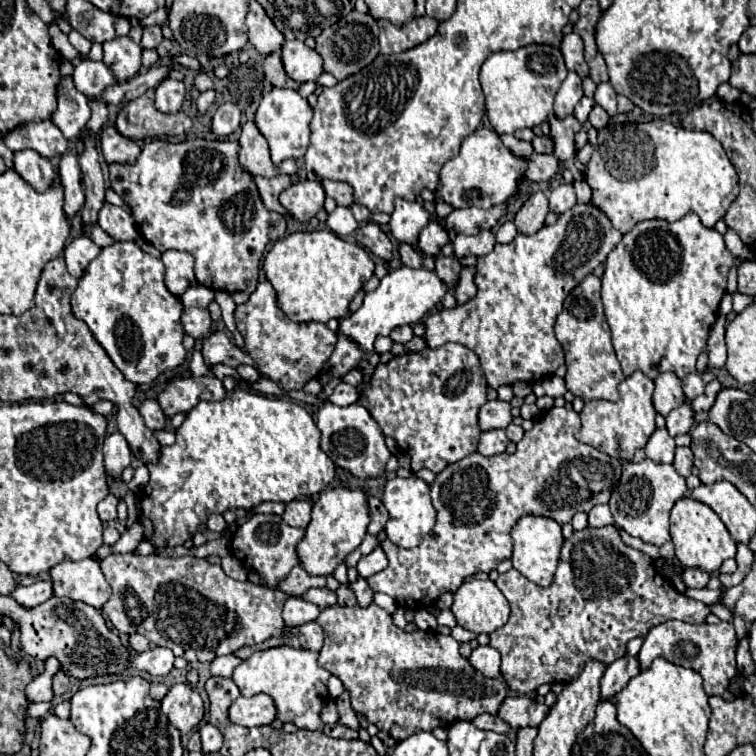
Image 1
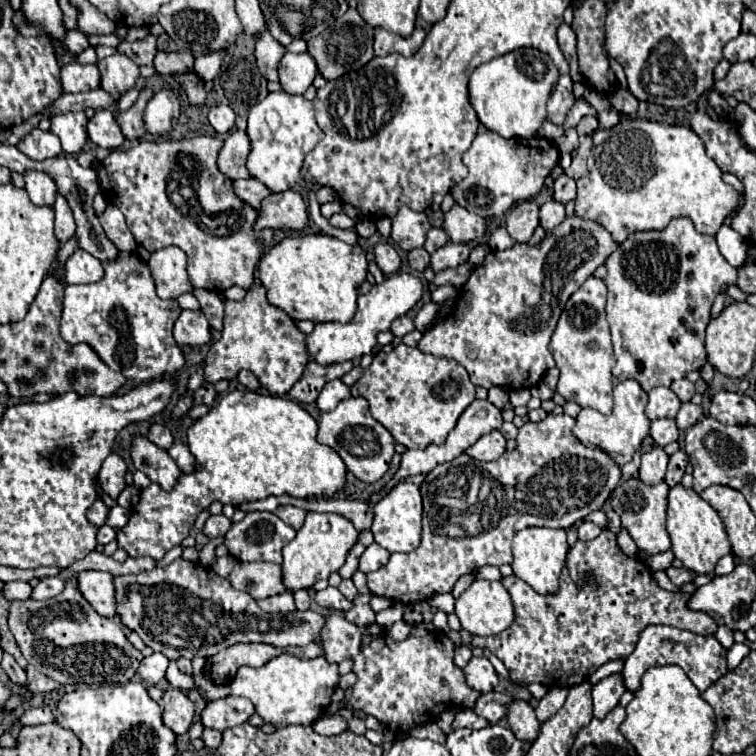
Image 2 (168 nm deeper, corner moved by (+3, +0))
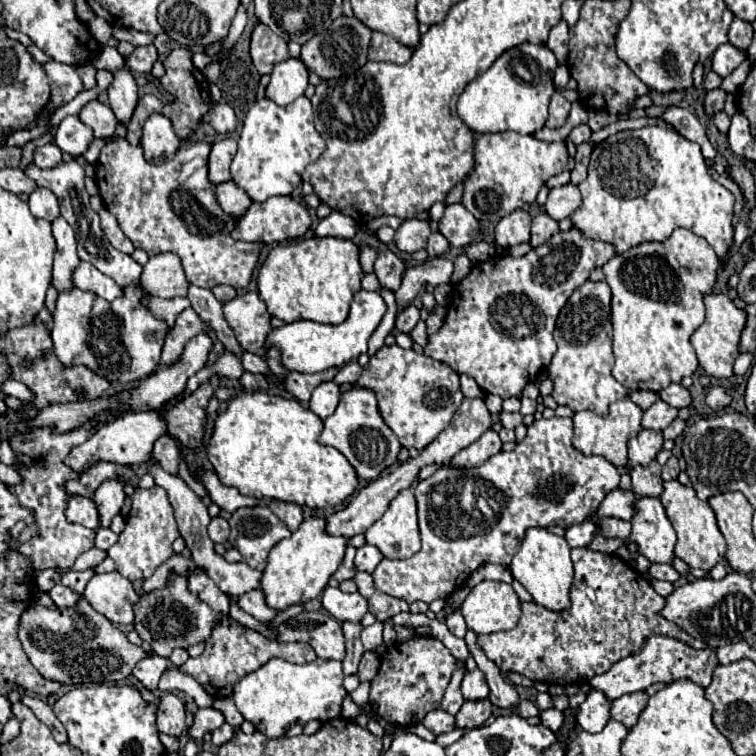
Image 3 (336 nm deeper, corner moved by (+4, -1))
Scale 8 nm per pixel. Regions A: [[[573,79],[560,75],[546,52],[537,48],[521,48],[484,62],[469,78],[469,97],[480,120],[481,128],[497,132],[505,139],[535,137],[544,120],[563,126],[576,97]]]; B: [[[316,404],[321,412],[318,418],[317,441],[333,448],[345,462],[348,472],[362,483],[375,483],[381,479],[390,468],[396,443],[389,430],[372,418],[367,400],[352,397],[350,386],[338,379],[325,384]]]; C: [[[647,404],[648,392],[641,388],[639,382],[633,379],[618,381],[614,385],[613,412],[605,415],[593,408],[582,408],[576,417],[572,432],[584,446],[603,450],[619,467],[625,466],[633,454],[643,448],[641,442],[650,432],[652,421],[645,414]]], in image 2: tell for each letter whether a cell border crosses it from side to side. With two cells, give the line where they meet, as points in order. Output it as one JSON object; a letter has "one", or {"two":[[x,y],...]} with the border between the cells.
{"A":{"two":[[560,75],[545,104],[546,118]]},"B":{"two":[[351,397],[343,399],[333,409],[321,413]]},"C":"one"}

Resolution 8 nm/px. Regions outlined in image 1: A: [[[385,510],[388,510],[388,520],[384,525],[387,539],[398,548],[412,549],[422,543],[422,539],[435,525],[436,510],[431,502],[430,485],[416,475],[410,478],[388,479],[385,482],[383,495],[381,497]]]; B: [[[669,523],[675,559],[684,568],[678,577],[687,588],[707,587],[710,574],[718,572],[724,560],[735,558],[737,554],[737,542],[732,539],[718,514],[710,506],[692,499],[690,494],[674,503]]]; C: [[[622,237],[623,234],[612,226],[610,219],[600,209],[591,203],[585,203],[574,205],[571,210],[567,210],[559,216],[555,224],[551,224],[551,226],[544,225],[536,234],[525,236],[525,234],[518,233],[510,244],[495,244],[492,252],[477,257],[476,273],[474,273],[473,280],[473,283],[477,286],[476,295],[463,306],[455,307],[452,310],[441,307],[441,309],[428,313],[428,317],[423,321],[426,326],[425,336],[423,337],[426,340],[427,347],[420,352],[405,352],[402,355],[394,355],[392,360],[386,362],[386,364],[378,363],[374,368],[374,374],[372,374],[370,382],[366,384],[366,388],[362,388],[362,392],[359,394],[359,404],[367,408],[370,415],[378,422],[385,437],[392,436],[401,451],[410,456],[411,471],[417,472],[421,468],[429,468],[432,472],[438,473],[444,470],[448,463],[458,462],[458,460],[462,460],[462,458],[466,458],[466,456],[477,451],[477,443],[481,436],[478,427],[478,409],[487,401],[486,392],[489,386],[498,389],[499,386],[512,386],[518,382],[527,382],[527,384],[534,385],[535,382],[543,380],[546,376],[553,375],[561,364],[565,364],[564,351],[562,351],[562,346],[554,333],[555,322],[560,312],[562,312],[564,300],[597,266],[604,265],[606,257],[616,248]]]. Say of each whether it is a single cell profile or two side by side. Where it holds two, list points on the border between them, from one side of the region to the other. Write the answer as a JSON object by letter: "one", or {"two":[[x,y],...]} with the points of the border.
{"A":"one","B":{"two":[[683,567],[698,567],[709,574]]},"C":{"two":[[427,347],[435,348],[447,341],[465,345],[479,360],[484,381],[488,386]]}}

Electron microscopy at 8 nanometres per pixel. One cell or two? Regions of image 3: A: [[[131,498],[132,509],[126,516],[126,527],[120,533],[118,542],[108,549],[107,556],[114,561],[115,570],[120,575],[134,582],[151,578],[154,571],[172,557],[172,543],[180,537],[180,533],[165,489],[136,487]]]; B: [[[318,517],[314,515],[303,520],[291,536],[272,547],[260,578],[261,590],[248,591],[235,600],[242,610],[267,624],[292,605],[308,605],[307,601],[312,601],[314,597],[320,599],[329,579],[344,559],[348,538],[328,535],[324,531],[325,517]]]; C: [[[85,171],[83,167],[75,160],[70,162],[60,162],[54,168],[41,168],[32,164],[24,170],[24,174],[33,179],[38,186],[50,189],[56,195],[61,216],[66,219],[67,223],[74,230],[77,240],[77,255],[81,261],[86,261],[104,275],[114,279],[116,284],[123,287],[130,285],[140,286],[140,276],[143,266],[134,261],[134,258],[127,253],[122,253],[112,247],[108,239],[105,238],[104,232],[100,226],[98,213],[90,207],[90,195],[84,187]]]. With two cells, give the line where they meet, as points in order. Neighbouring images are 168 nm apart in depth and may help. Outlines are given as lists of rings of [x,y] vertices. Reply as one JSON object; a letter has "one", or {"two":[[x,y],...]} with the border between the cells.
{"A":"one","B":{"two":[[261,590],[260,592],[265,602],[278,612]]},"C":"one"}

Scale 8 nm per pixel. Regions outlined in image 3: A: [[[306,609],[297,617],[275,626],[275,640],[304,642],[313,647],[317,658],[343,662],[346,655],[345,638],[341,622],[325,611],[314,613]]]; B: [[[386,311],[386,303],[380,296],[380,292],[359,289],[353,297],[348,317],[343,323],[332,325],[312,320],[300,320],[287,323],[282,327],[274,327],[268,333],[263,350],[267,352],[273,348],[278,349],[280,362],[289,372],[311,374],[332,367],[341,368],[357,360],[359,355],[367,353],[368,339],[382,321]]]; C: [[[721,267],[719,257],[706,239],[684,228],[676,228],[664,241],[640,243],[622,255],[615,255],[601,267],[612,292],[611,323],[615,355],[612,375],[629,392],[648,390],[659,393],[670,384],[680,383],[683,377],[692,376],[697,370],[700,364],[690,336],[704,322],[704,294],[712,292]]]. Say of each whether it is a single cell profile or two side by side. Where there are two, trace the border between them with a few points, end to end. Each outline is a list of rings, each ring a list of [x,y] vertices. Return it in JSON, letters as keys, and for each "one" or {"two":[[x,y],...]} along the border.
{"A":"one","B":"one","C":"one"}

